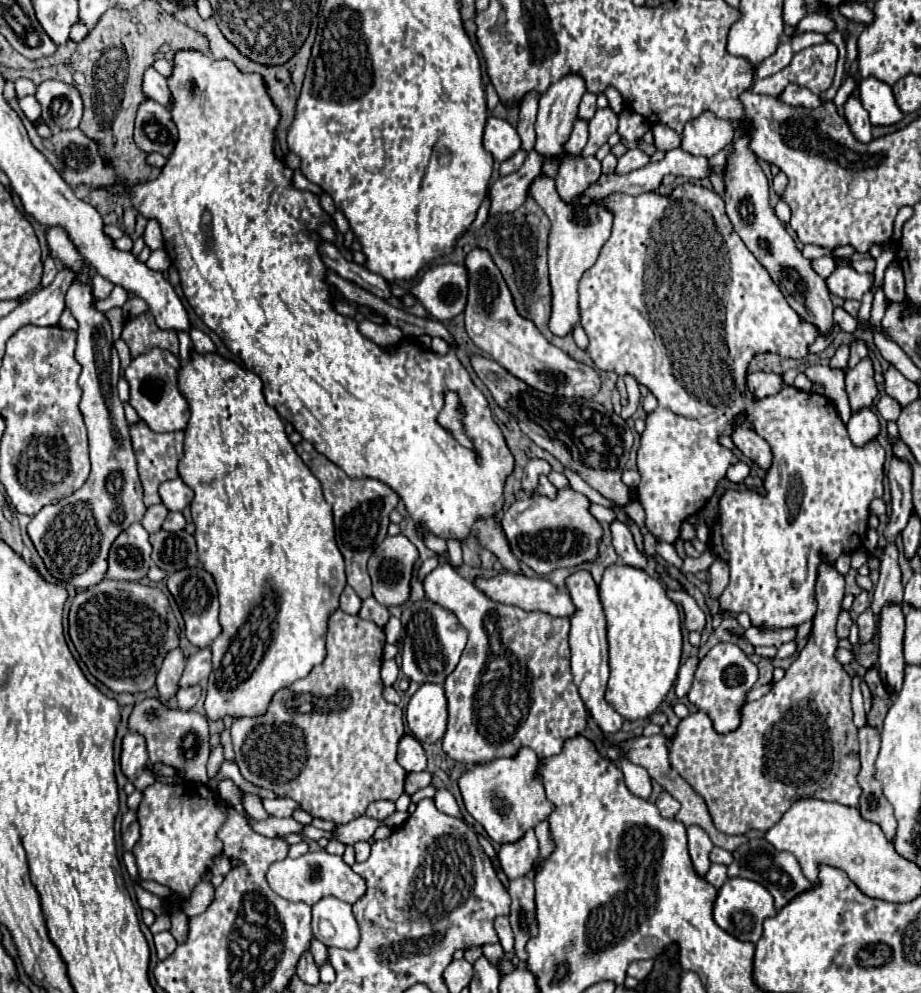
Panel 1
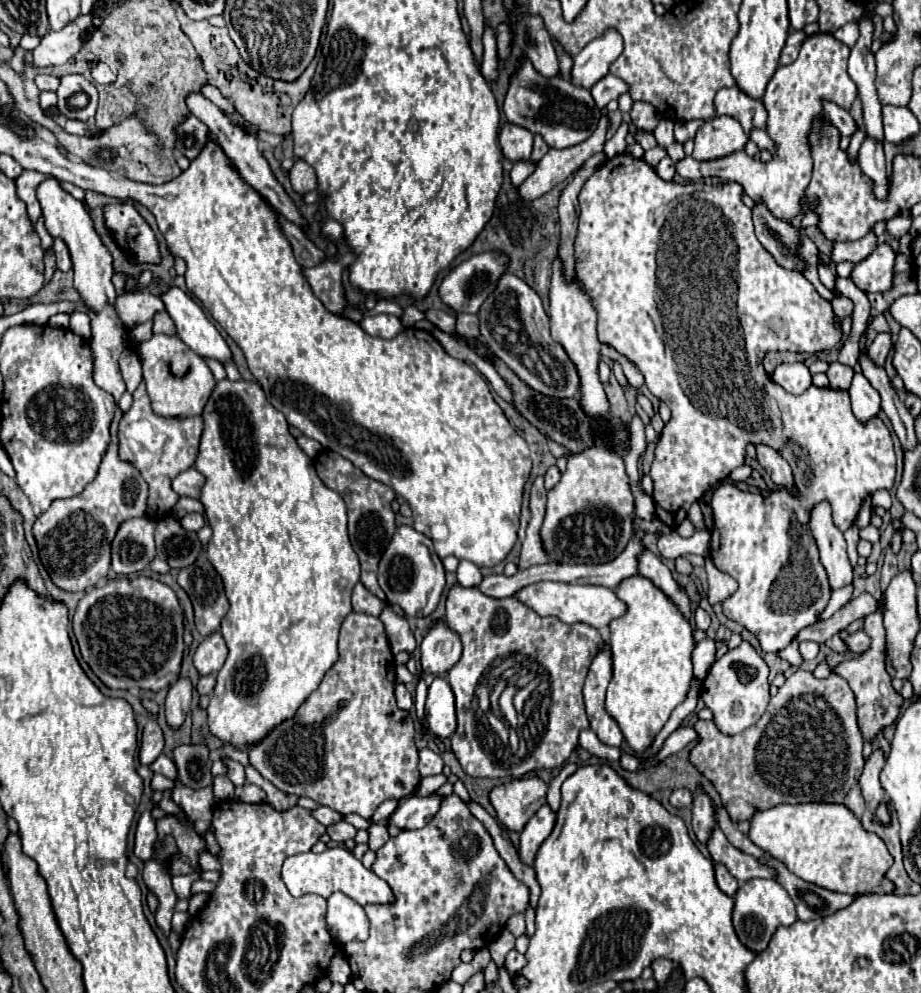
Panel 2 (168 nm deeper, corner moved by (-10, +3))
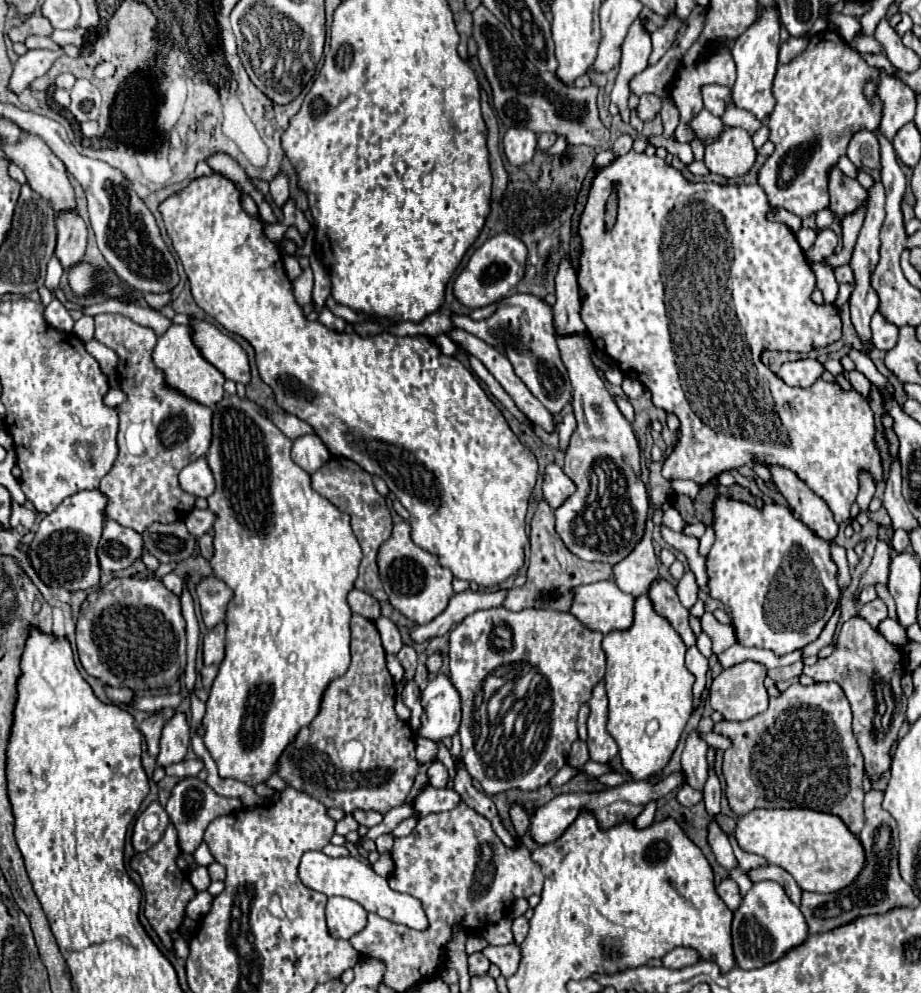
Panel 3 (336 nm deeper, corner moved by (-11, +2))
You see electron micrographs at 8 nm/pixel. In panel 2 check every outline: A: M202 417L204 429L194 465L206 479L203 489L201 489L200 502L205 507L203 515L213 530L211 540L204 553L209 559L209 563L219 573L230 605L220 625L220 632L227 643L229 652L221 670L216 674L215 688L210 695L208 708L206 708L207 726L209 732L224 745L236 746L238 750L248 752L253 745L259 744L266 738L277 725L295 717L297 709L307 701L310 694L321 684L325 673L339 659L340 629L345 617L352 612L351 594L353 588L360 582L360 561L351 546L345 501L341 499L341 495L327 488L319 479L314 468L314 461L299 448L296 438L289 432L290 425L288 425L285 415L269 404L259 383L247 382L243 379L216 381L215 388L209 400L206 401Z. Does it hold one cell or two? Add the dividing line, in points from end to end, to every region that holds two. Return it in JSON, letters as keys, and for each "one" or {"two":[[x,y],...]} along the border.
{"A":"one"}

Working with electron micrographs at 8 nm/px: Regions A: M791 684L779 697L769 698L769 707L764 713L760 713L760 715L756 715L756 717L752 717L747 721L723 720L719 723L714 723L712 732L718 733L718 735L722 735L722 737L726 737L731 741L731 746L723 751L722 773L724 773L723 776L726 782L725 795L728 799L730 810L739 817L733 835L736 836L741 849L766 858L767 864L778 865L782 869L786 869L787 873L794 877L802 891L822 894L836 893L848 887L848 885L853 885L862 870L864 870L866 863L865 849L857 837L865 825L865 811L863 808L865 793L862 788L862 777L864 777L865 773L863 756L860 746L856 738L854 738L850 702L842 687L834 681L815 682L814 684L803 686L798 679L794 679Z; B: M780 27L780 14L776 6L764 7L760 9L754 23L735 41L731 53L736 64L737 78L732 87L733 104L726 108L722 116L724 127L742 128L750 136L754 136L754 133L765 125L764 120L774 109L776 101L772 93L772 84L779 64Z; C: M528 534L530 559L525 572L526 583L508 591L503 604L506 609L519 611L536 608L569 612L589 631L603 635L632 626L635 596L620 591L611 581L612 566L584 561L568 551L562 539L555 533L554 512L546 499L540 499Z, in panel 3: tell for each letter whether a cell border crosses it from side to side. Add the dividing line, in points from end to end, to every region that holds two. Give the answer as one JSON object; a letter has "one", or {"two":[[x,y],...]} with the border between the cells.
{"A":{"two":[[739,817],[754,808],[761,807],[812,808],[835,814],[856,835]]},"B":{"two":[[732,105],[748,110],[763,121]]},"C":{"two":[[610,580],[602,579],[576,585],[570,591],[569,611]]}}

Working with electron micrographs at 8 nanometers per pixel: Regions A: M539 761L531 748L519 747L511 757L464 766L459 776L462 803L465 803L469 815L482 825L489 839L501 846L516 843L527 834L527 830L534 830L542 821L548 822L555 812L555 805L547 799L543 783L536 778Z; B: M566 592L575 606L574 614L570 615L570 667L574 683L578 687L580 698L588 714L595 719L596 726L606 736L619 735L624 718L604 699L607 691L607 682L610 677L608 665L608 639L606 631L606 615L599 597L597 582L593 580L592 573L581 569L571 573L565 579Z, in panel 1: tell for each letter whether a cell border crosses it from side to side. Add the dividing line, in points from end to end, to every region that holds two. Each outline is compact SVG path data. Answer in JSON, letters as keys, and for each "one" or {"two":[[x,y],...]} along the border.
{"A":"one","B":"one"}

